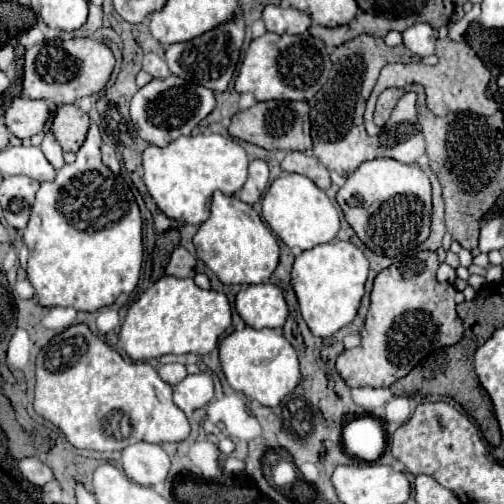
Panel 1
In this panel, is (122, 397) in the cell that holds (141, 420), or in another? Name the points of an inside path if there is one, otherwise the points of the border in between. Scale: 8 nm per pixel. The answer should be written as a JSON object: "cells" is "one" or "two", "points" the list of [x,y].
{"cells":"one","points":[[136,406]]}

